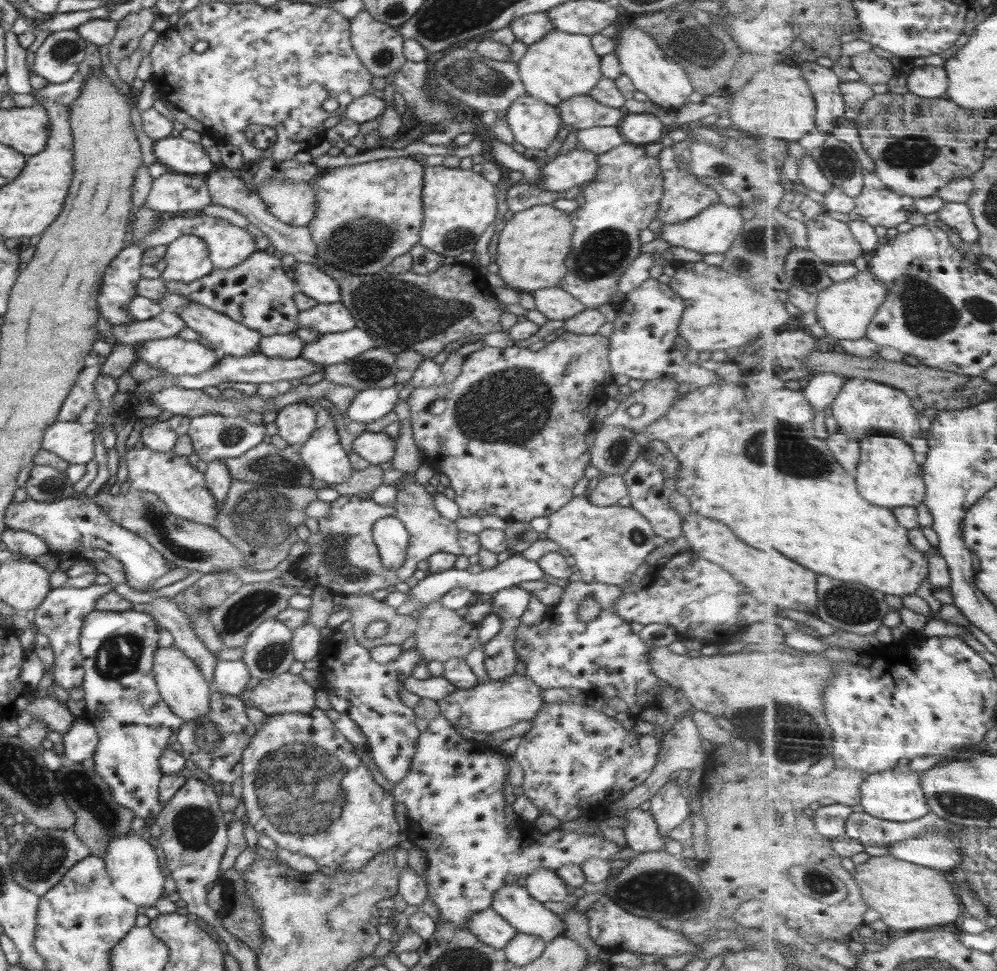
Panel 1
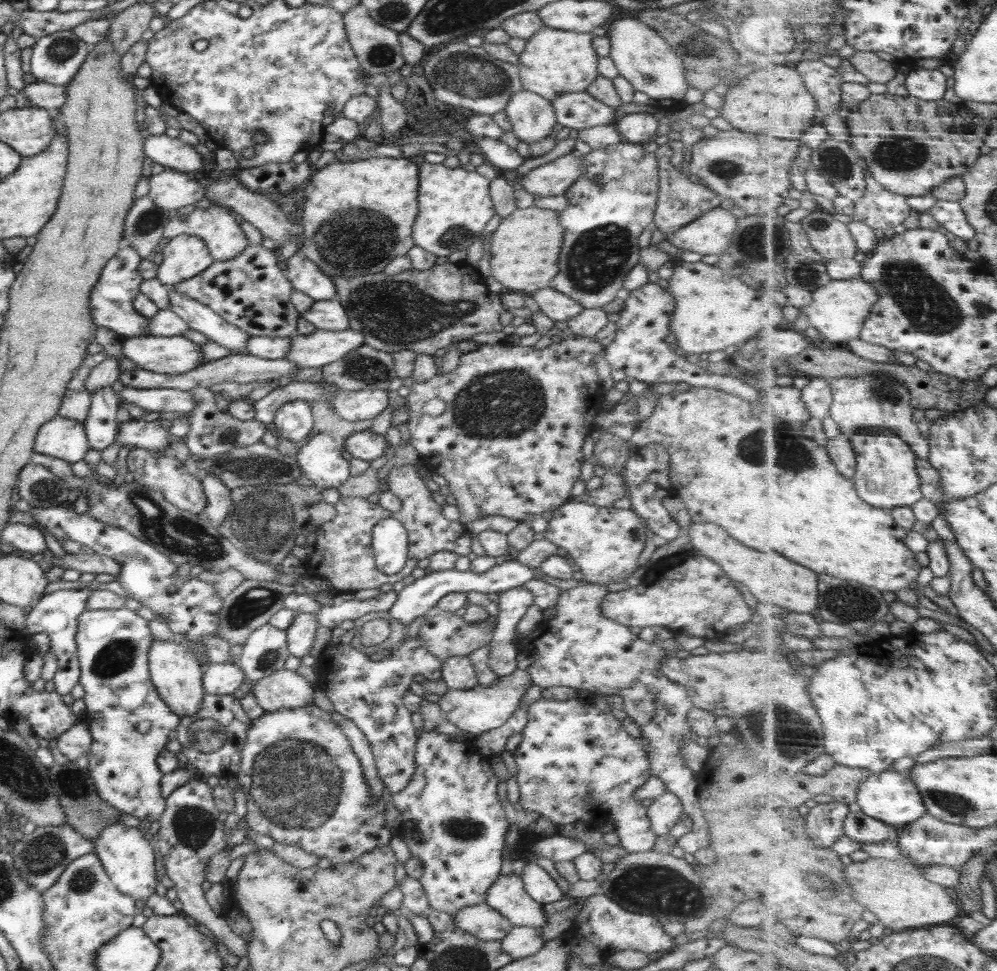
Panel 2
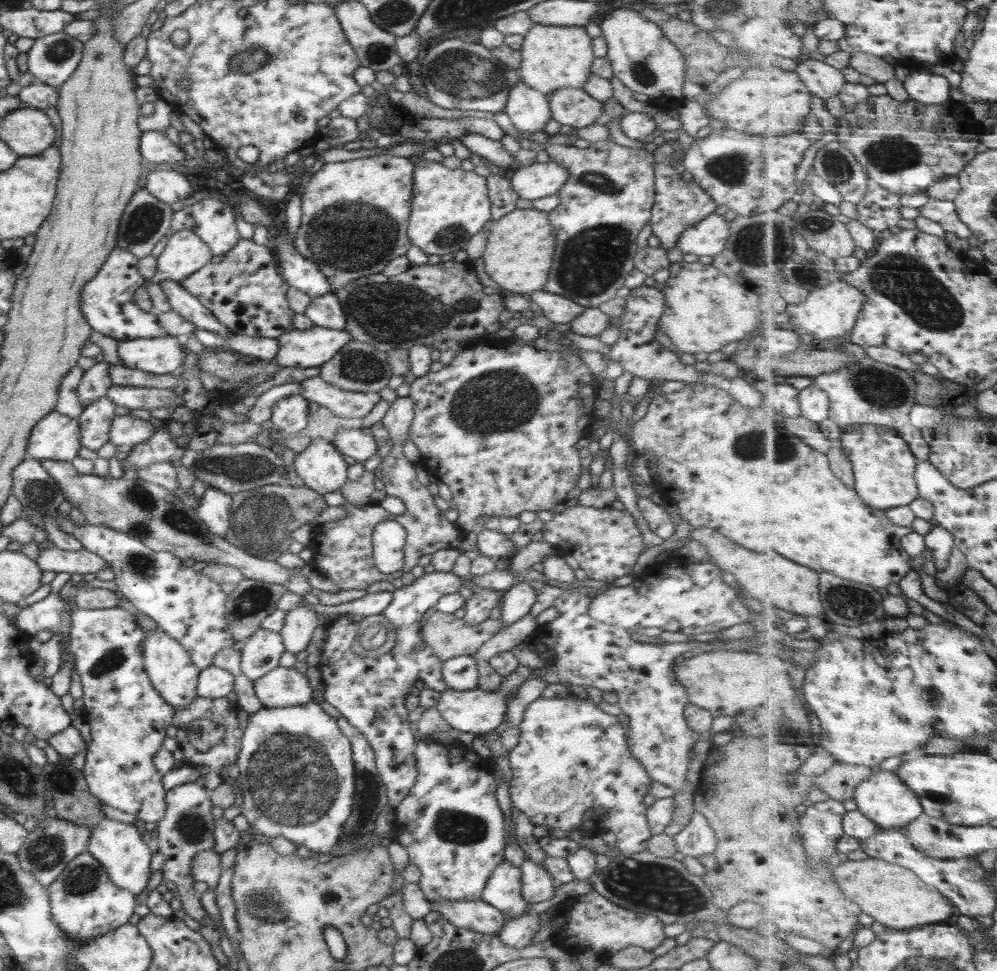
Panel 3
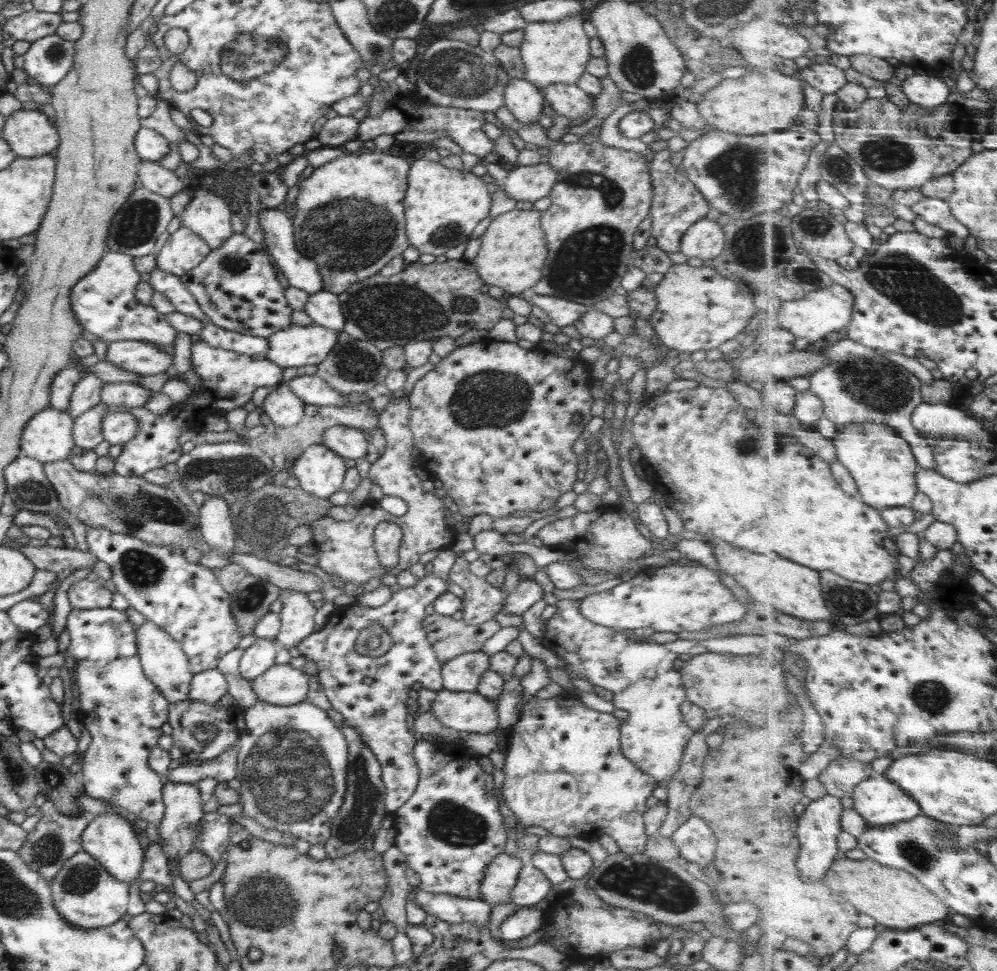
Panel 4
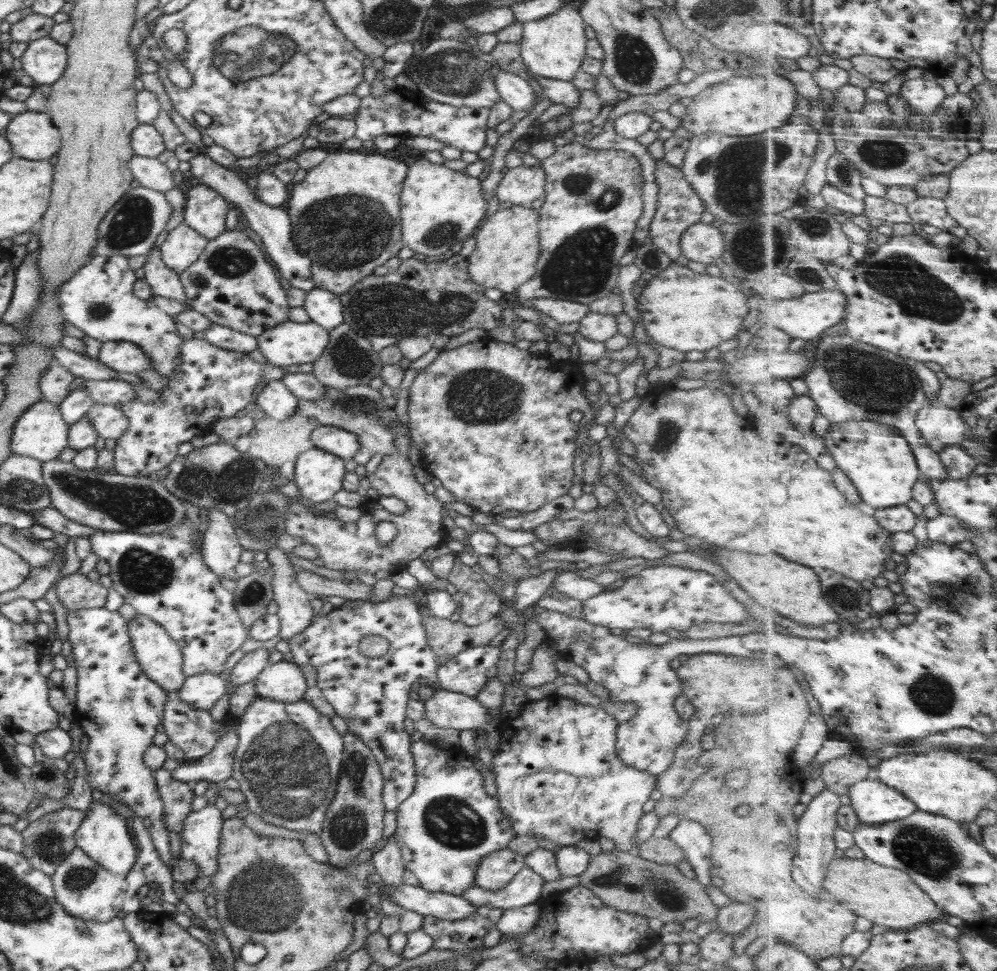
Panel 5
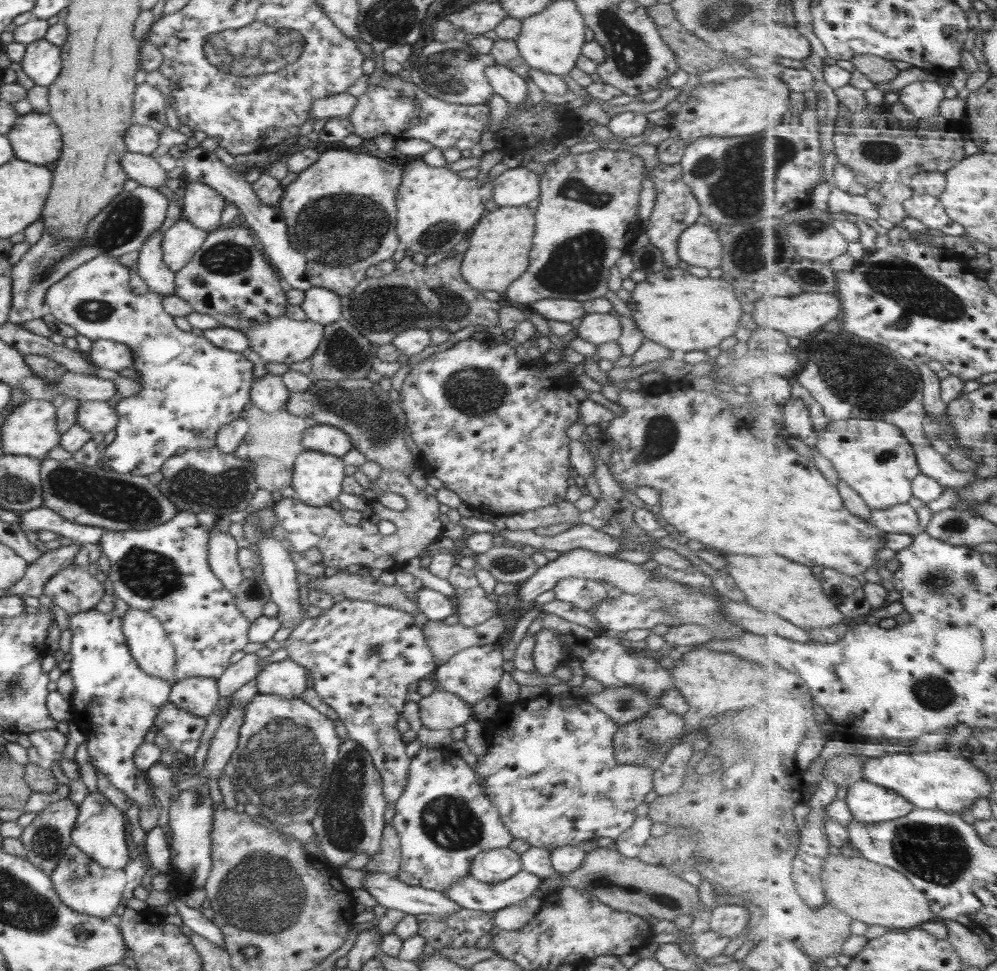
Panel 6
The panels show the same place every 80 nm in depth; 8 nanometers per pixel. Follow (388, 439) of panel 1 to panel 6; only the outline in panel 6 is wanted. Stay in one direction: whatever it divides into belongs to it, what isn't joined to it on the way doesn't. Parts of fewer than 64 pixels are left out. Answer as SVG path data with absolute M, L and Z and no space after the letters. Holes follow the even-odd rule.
M332 425L309 426L303 433L302 447L306 447L306 451L318 451L342 458L349 450L354 448L350 436L342 429Z

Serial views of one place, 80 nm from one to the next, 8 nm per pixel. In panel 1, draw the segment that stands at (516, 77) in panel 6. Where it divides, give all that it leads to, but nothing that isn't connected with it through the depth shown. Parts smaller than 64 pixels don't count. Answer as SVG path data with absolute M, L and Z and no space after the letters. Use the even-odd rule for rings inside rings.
M528 93L512 101L506 117L515 140L526 148L548 148L562 123L555 107Z

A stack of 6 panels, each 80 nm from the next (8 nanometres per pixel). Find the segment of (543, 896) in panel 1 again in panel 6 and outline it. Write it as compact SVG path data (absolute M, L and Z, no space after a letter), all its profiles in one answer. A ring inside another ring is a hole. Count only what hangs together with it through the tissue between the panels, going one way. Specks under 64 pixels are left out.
M524 869L498 884L486 884L468 875L450 885L443 893L461 908L493 913L525 901L541 882L539 876Z

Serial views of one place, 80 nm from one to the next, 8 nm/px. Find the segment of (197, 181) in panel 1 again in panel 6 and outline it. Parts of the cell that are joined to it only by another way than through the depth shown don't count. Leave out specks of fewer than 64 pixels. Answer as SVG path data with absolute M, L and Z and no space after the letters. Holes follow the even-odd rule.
M128 151L122 156L122 169L128 179L136 181L141 186L154 189L166 186L168 172L162 169L154 156Z

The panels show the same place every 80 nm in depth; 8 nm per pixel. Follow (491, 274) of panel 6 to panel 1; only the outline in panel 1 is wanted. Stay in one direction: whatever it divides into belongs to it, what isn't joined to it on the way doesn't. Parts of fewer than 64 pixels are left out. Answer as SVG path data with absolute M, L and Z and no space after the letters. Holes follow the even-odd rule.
M552 204L537 205L522 212L514 213L513 217L506 222L504 230L498 234L498 242L492 245L493 261L498 265L498 273L506 286L519 292L532 293L542 288L558 286L560 278L566 274L566 254L570 252L572 244L572 232L570 228L569 214L554 208Z

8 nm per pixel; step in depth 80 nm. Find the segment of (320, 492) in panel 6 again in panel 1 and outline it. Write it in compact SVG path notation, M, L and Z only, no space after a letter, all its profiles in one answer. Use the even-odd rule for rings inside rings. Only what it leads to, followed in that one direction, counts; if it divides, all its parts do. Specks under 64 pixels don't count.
M328 426L314 429L308 441L298 447L302 462L313 478L328 484L342 484L352 476L349 456L342 449L336 429Z

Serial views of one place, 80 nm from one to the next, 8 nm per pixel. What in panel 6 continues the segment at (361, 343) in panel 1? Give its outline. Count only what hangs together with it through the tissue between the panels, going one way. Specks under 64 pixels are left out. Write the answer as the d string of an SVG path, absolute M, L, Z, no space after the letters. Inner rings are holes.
M285 314L268 322L244 329L243 333L249 340L250 350L259 354L265 362L278 362L280 364L292 364L310 358L317 349L318 343L323 337L323 325L311 320L294 320Z

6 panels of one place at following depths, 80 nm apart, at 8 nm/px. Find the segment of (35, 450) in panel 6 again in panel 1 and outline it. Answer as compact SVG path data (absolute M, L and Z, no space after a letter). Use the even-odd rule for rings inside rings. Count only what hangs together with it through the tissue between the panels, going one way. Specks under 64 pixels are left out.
M57 420L44 431L42 449L57 454L70 465L86 465L94 459L93 427Z

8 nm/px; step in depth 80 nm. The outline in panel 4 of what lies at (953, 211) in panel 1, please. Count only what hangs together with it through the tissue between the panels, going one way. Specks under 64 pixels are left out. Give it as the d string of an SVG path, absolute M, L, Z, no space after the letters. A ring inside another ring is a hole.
M926 197L912 209L918 217L932 225L941 227L949 235L954 235L960 239L972 237L970 228L958 221L957 215L953 213L953 207L949 200Z

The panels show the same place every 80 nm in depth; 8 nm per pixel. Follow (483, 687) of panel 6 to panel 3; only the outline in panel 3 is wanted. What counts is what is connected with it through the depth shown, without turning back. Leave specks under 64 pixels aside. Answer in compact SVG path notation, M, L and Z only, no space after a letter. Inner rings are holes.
M460 656L447 659L441 671L447 689L473 690L479 687L478 662L474 656Z

